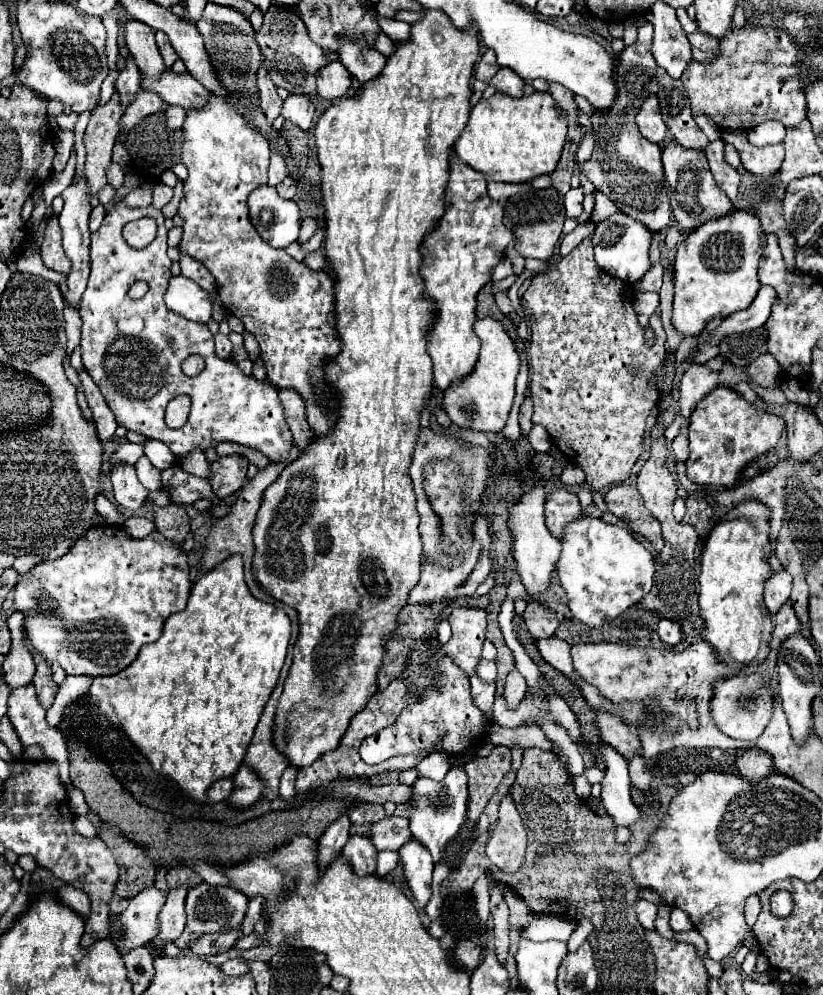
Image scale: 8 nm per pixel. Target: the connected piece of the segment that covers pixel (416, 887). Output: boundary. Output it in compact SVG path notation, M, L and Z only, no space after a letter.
M412 839L410 843L406 843L406 847L400 849L400 861L404 863L404 875L412 889L412 895L424 909L432 897L432 855L426 851L426 847Z

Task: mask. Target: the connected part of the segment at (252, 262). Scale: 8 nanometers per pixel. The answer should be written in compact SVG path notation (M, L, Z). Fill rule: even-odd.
M212 95L210 105L204 109L188 109L184 123L184 147L182 163L188 167L188 179L184 181L184 191L180 199L178 213L184 217L184 237L178 245L182 255L200 261L216 279L218 295L224 307L238 317L246 331L260 343L260 357L266 369L266 381L278 389L294 389L300 393L306 405L306 419L312 431L326 437L336 423L336 397L318 401L324 393L326 375L324 367L332 361L342 343L336 333L334 311L334 279L326 271L312 271L306 263L298 263L284 249L274 249L262 241L258 231L248 217L248 195L256 187L266 185L270 147L268 141L252 129L246 119L226 101Z

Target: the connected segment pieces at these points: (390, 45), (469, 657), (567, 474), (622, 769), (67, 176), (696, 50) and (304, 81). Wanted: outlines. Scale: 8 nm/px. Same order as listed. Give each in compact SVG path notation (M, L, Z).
M380 32L378 39L376 39L376 43L374 44L374 48L385 57L389 57L393 53L395 45L385 33Z
M458 607L450 615L452 639L442 647L442 655L450 655L462 667L464 675L476 675L476 665L480 659L484 633L486 633L486 611Z
M568 465L566 469L564 469L564 473L560 475L560 481L564 483L564 485L572 485L572 487L582 487L584 483L586 483L586 475L584 475L584 471L578 467L578 465Z
M598 745L604 757L606 777L602 779L602 805L618 827L630 827L640 819L640 809L630 799L630 779L626 759L610 745Z
M74 149L71 151L67 165L62 173L53 173L52 178L45 184L43 188L43 198L46 204L46 212L44 220L50 218L51 205L54 197L62 193L68 185L71 184L72 177L75 174L76 153Z
M700 31L688 35L690 39L690 45L692 45L692 55L694 55L694 61L702 63L702 61L714 61L720 53L720 41L714 39L714 37L708 37L708 35L702 35Z
M272 5L264 15L264 25L256 33L256 41L264 51L268 63L272 63L270 77L276 87L284 87L296 95L316 95L316 73L328 63L328 57L324 55L322 47L310 41L302 19L292 7Z

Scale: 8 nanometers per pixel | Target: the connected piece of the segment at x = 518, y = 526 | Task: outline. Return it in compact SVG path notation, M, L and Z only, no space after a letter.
M534 487L510 507L508 515L508 525L514 537L514 559L518 563L518 571L530 599L538 599L552 585L552 575L556 573L556 563L562 549L562 543L554 539L544 525L544 501L544 489Z

